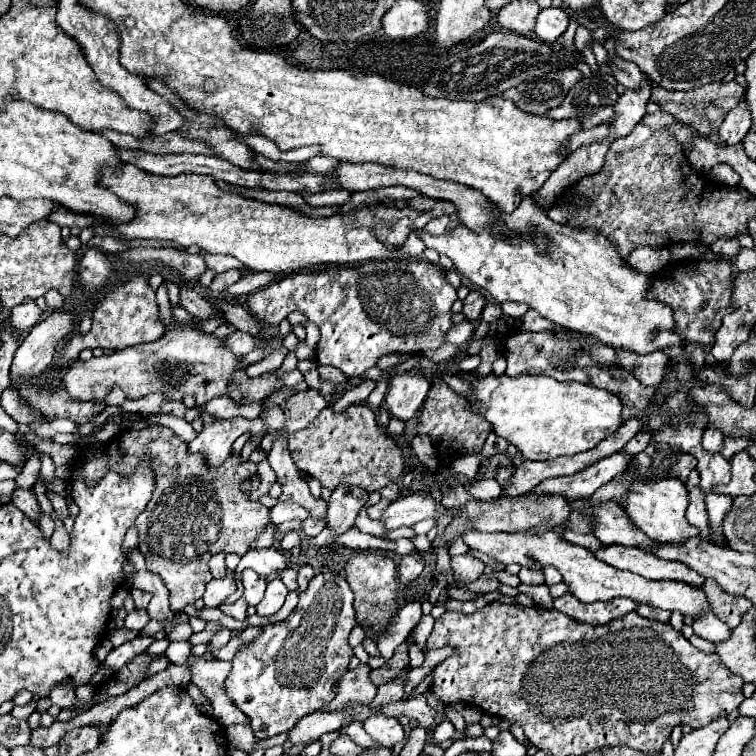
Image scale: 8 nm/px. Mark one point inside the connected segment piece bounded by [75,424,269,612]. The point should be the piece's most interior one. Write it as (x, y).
(195, 512)

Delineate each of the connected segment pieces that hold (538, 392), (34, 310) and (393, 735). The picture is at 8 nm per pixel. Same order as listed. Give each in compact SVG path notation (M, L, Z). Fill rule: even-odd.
M457 372L457 376L465 382L471 384L471 398L469 408L473 408L473 412L479 412L479 416L483 416L487 422L491 422L493 432L501 438L505 438L509 444L517 446L523 454L523 458L527 460L551 460L551 458L559 458L559 456L575 456L579 452L591 450L595 448L601 440L605 440L609 434L613 434L619 426L621 426L621 410L623 404L617 396L609 394L607 390L599 390L587 384L579 384L579 382L557 382L551 380L547 376L517 376L517 378L509 378L507 374L503 376L495 376L493 372L485 378L475 376L473 372Z
M27 302L27 304L19 304L11 310L11 316L9 316L9 324L15 328L15 330L29 330L33 328L41 318L41 310L35 302Z
M371 714L367 720L363 720L363 728L373 740L377 740L387 748L391 748L395 742L405 738L403 726L395 718L383 714Z

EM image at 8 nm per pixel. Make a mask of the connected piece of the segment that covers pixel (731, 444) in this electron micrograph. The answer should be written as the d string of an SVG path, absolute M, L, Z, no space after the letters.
M725 436L725 444L723 444L723 456L727 460L731 460L731 456L743 448L747 448L751 444L749 438L735 438L735 436Z

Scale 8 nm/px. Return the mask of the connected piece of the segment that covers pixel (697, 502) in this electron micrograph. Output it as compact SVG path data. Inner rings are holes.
M693 470L687 480L687 490L689 490L689 508L687 508L687 520L691 526L699 528L699 538L713 542L711 532L707 532L707 508L705 508L705 496L703 490L699 488L699 474Z

